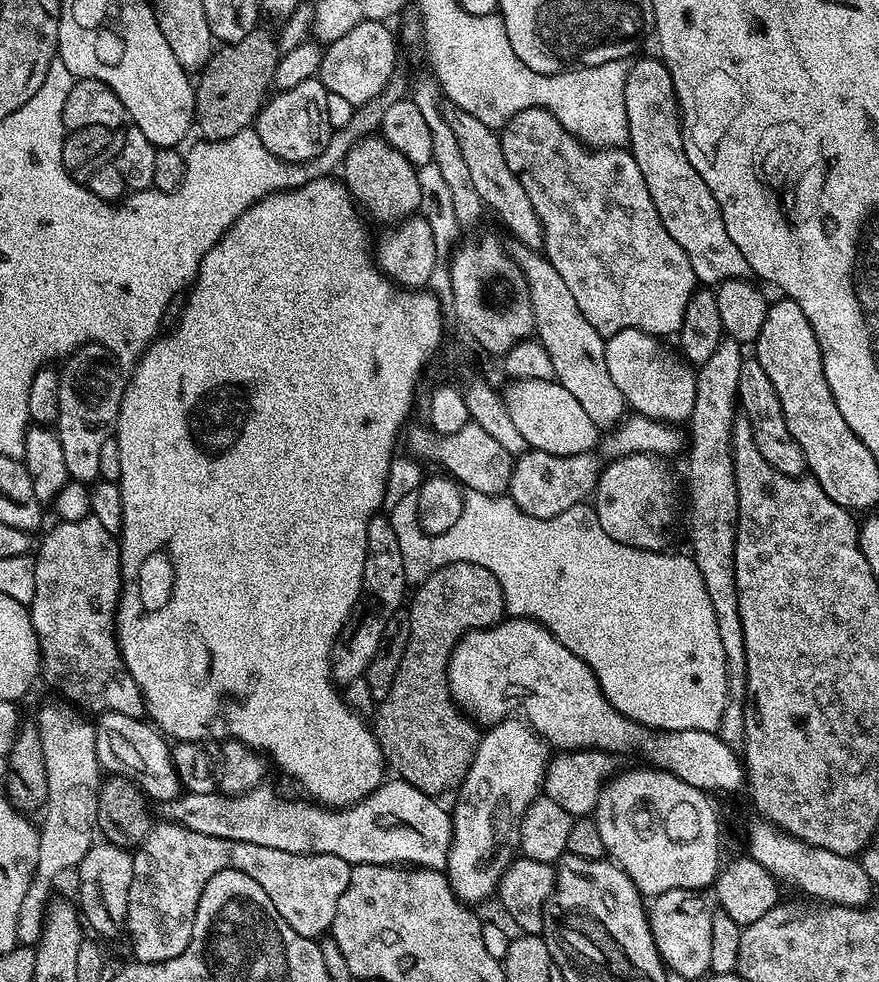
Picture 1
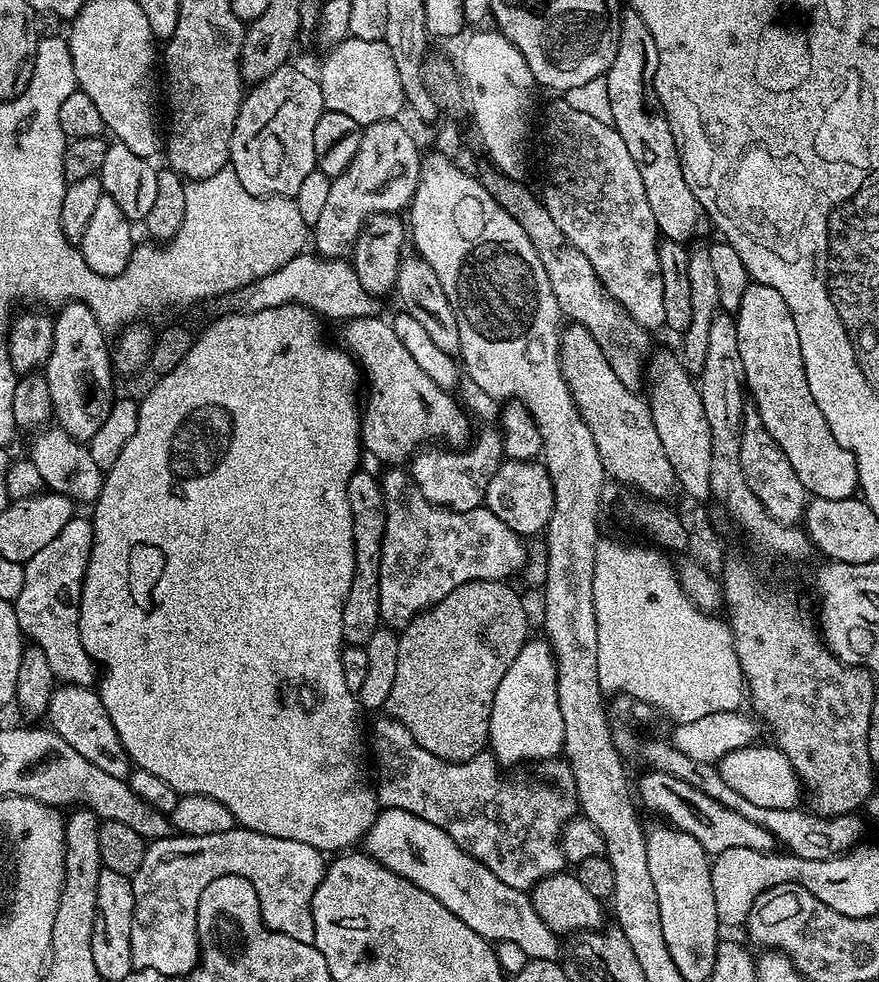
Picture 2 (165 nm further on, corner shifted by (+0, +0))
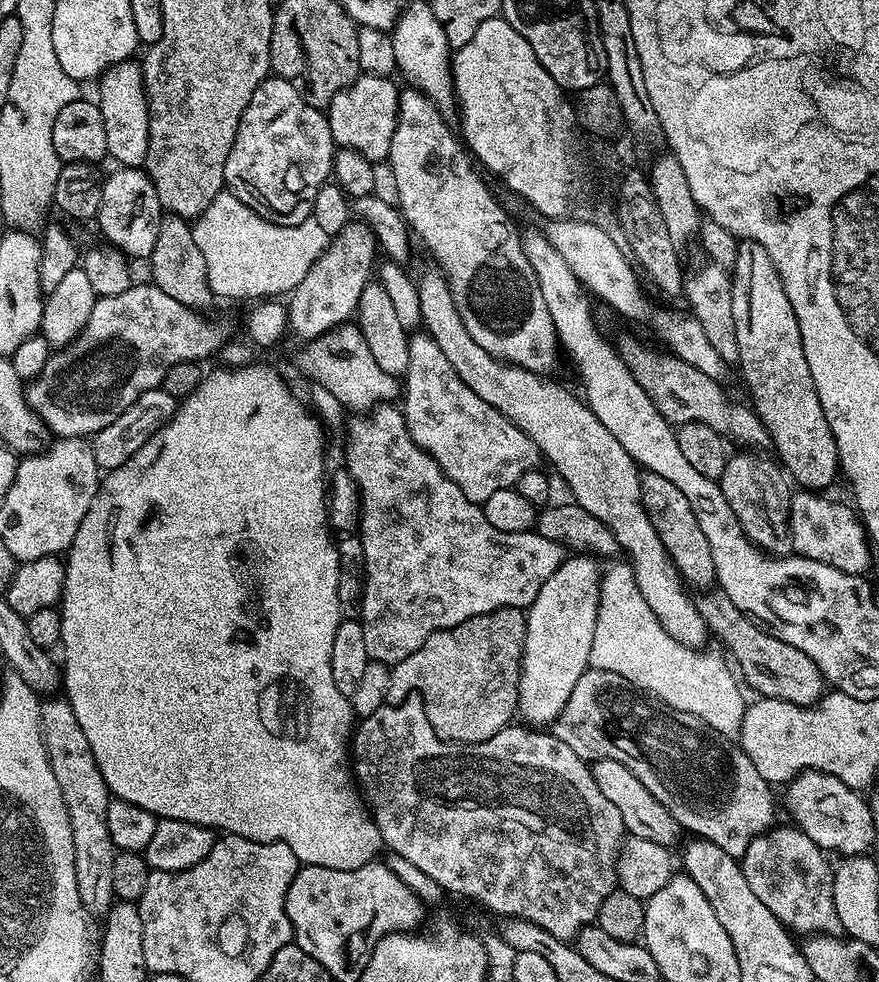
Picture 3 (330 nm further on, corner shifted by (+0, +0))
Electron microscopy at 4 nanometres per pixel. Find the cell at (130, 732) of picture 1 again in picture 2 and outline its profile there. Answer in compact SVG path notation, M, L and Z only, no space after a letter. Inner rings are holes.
M60 684L53 692L48 703L47 723L52 731L57 732L82 758L94 762L94 766L106 770L106 774L114 774L114 778L128 780L134 771L134 765L128 759L128 752L122 746L118 730L110 720L106 706L102 706L99 691L83 688L77 684Z

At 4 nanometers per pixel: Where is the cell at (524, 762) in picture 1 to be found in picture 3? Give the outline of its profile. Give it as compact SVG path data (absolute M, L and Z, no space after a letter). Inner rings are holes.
M591 554L569 555L546 578L538 598L526 609L524 657L520 663L519 715L528 726L555 725L566 698L578 678L588 671L590 646L594 646L594 626L598 622L602 564Z

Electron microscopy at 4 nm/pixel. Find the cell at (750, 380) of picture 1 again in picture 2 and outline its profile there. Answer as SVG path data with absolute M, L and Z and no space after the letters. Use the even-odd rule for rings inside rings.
M751 398L744 401L744 425L740 428L740 461L746 486L750 486L754 498L758 498L758 502L762 504L769 518L785 526L799 525L810 497L802 486L798 474L794 474L794 466L790 466L790 458L782 454L778 442L770 438L770 430L762 426L758 406Z

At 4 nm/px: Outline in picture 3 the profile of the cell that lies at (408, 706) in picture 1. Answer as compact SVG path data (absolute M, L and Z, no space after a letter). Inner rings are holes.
M499 608L481 616L470 618L453 628L443 628L410 658L391 665L390 690L388 703L401 704L415 694L424 705L424 713L438 738L452 744L477 744L494 738L504 728L513 723L520 702L520 663L524 657L524 639L526 638L525 613L518 608Z

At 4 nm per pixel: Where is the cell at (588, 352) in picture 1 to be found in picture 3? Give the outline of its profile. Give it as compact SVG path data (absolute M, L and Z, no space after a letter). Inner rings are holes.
M645 471L641 475L640 489L646 514L650 522L654 522L654 530L658 530L658 538L662 538L662 546L666 546L668 556L680 572L684 584L704 588L700 590L711 589L716 584L714 557L710 554L710 545L702 535L702 526L698 526L698 518L694 518L690 498L686 498L686 494L682 494L682 490L674 486L674 482L650 471Z

